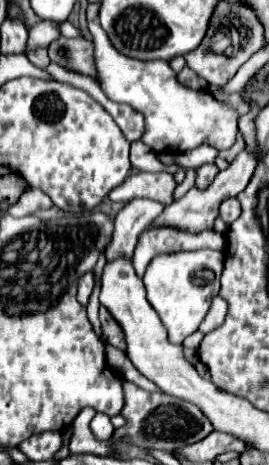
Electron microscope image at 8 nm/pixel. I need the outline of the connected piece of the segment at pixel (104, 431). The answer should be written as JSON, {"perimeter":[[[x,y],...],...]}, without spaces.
{"perimeter":[[[96,413],[94,415],[94,419],[90,421],[90,429],[96,435],[96,439],[108,439],[114,433],[114,427],[110,423],[110,417],[104,415],[104,413]]]}

